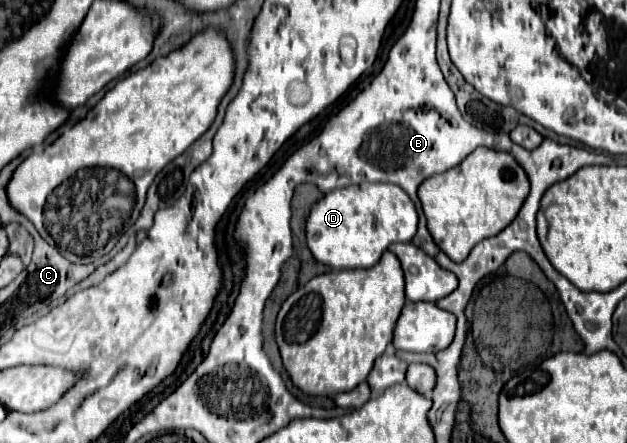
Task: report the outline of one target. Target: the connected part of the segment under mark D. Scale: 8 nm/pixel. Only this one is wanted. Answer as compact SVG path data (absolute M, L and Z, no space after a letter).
M389 183L351 185L325 193L323 199L311 207L305 233L307 233L307 247L319 263L331 269L357 269L357 267L365 269L373 267L391 243L409 243L413 239L413 235L417 233L417 211L413 201L397 185Z

